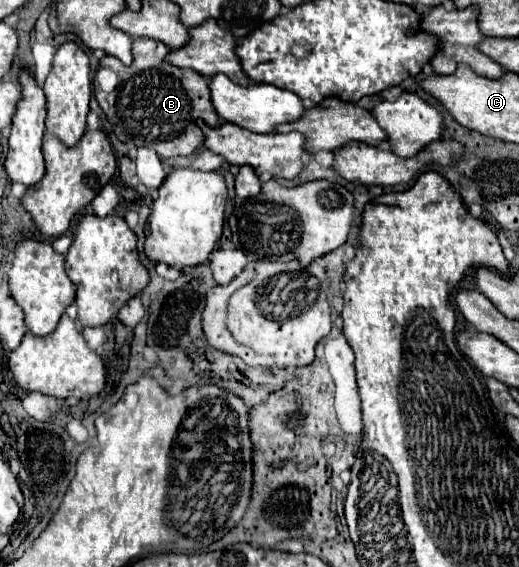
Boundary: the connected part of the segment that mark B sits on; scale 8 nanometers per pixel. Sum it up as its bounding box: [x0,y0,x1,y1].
[95,38,221,158]

